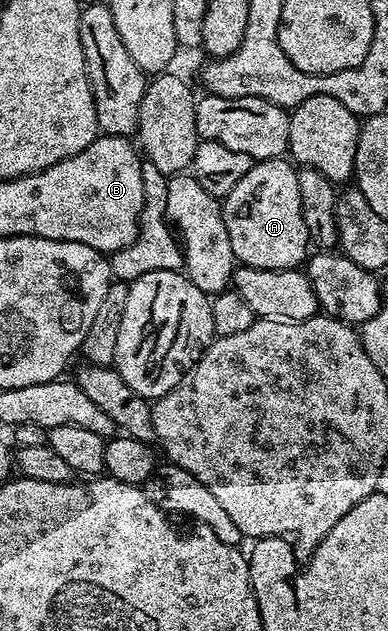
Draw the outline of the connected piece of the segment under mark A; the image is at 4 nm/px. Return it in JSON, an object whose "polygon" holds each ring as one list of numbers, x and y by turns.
{"polygon":[[289,158,255,162,254,167,248,169,248,173,244,173,244,178,233,187,232,193,228,193,226,198,221,200,220,206,224,225,228,229,228,241,232,241,232,253,241,266,288,271,297,268,307,258,306,246,311,246,312,240,310,230,304,225,298,172]]}

